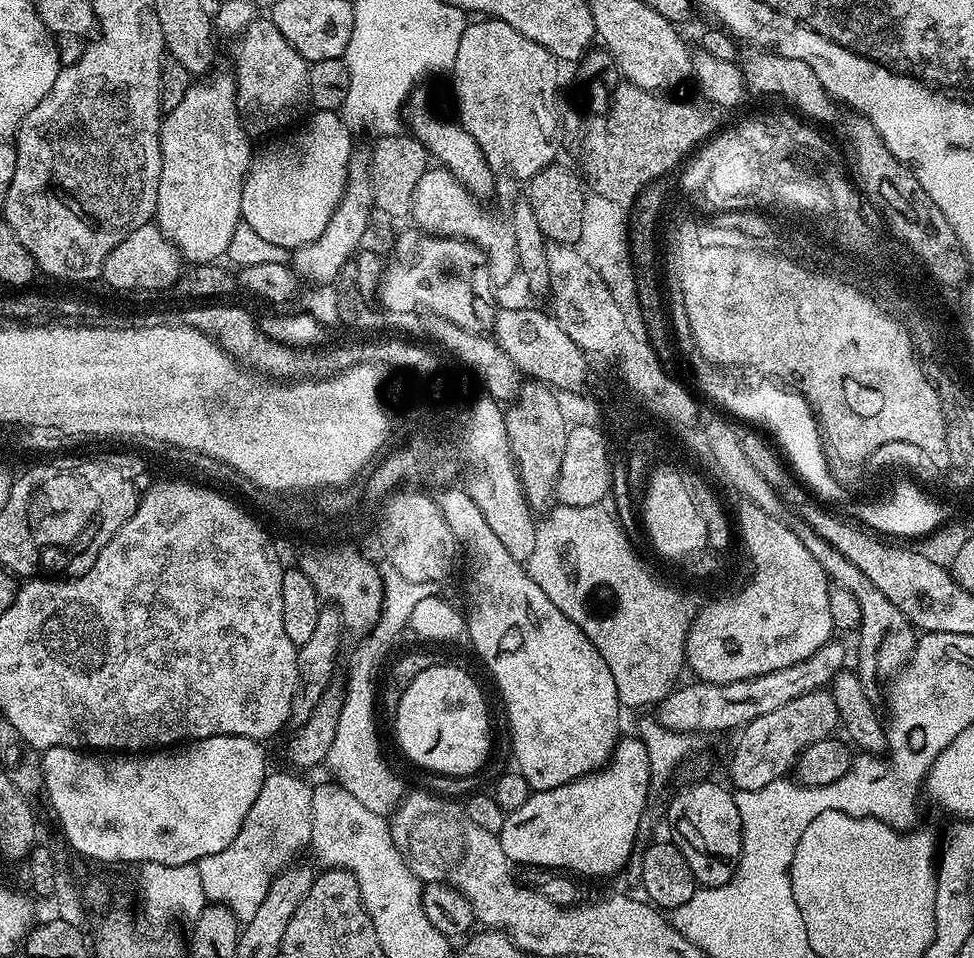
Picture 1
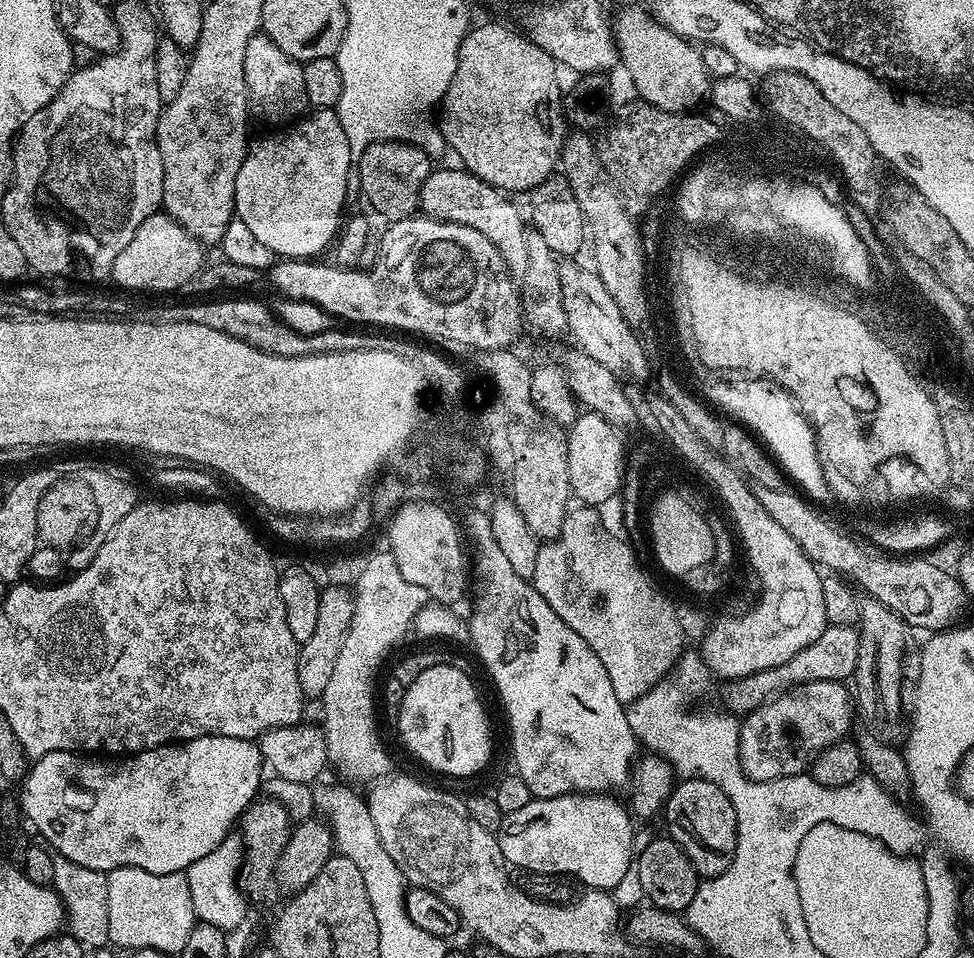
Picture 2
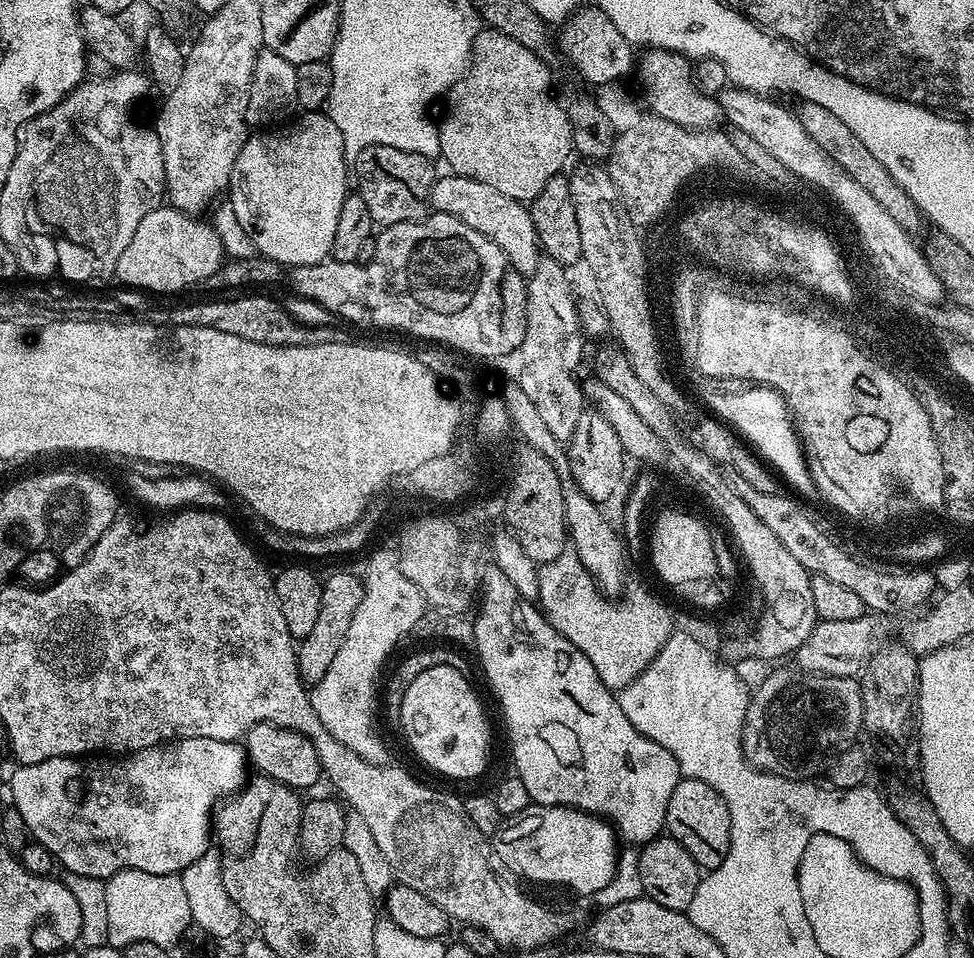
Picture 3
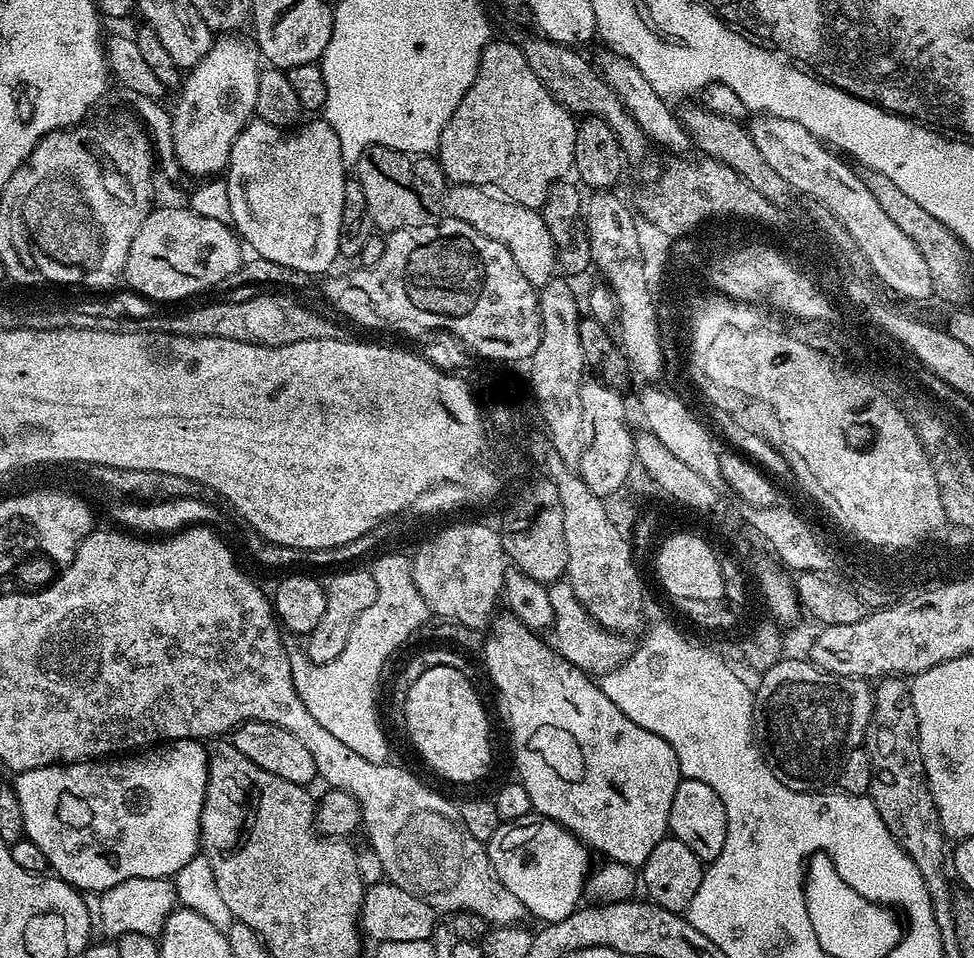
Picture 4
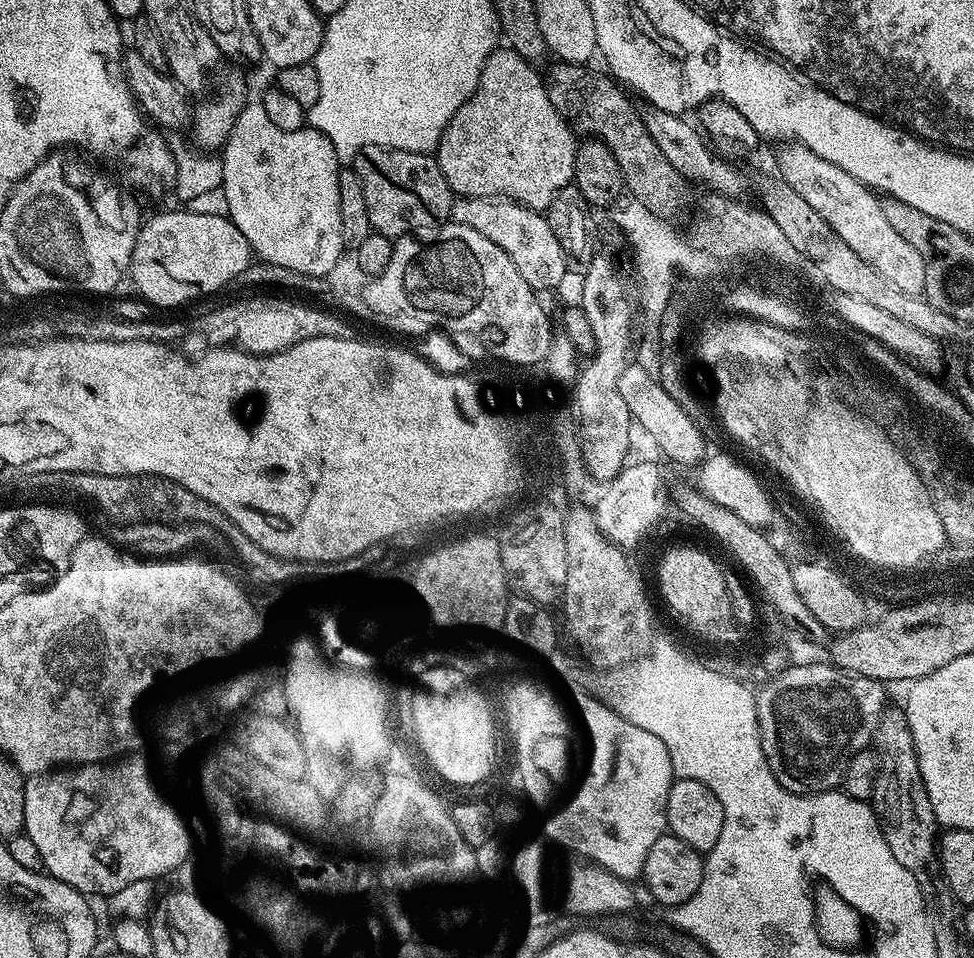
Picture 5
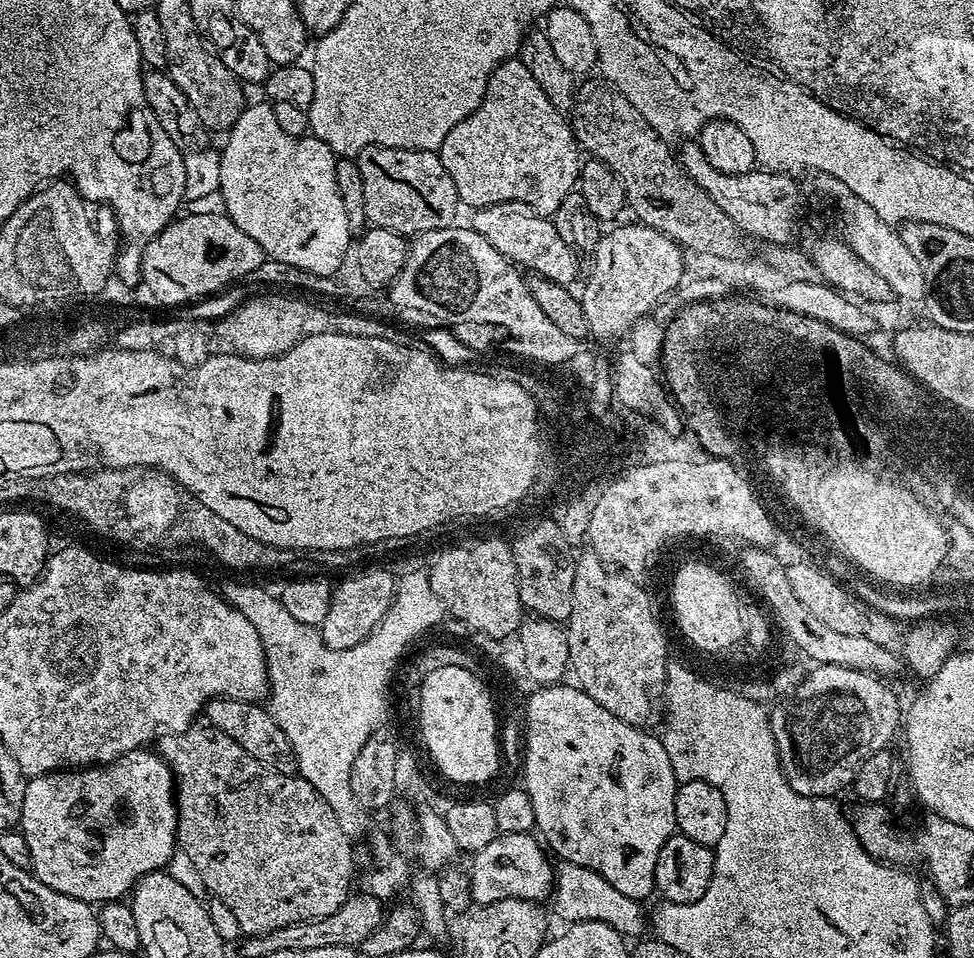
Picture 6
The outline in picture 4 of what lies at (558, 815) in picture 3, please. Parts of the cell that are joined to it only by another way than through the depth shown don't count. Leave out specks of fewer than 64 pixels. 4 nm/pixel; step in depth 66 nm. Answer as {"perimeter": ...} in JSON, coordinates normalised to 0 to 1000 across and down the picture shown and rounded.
{"perimeter":[[[543,850],[526,859],[517,858],[499,879],[501,895],[509,915],[536,942],[543,957],[551,956],[559,965],[577,962],[597,947],[601,923],[606,913],[606,886],[589,870],[573,858],[553,850]]]}

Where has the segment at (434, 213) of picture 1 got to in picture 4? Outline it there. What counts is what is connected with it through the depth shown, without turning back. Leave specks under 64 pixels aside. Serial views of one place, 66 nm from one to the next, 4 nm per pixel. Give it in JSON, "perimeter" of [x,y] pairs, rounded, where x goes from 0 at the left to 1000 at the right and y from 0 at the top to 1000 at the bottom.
{"perimeter":[[[464,192],[459,197],[456,215],[463,229],[478,232],[478,236],[487,236],[491,244],[499,244],[499,248],[515,253],[515,257],[524,261],[524,269],[532,273],[532,282],[540,286],[540,294],[544,294],[547,301],[559,301],[572,287],[573,260],[551,218],[528,211],[509,196],[496,196],[490,192]]]}

